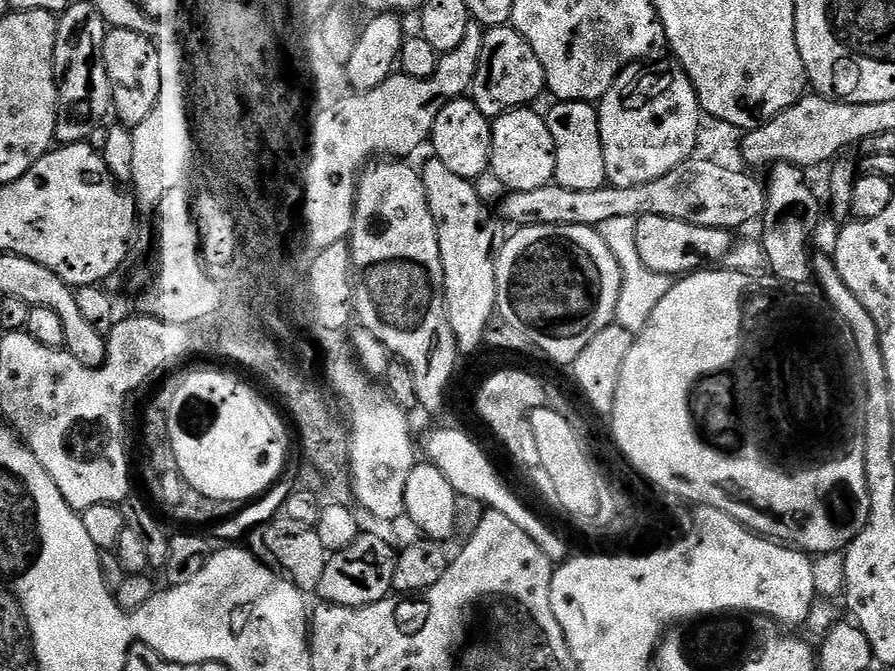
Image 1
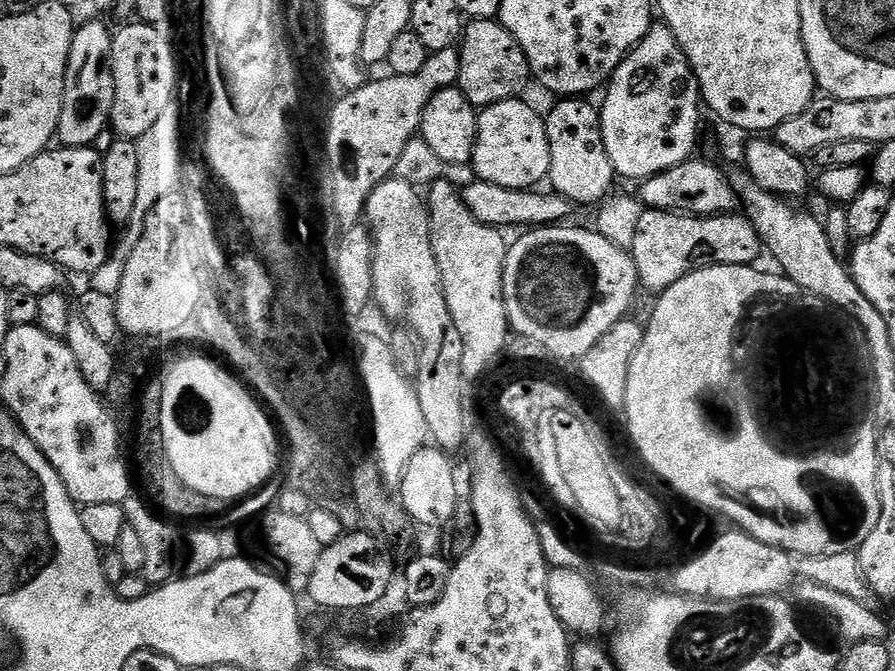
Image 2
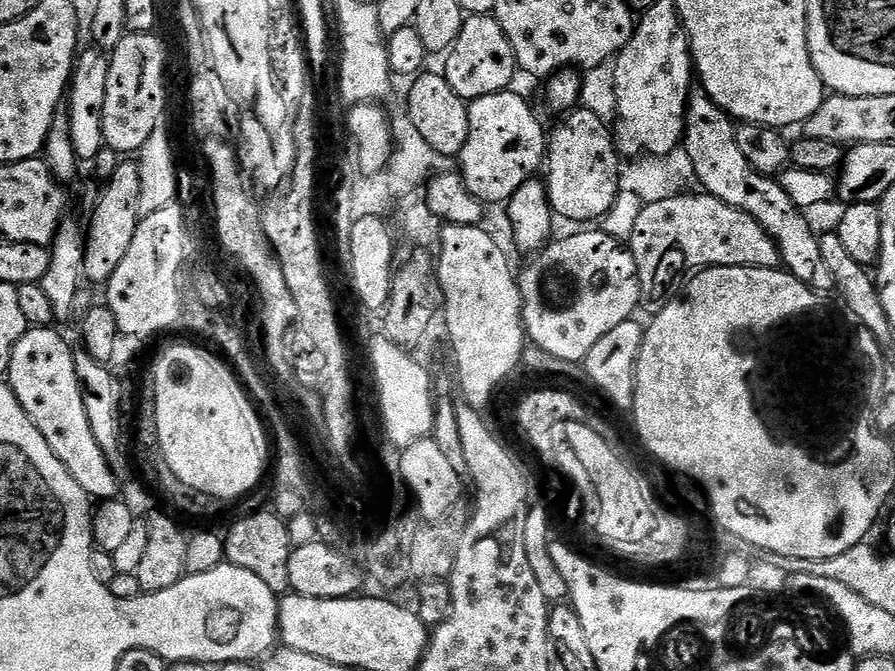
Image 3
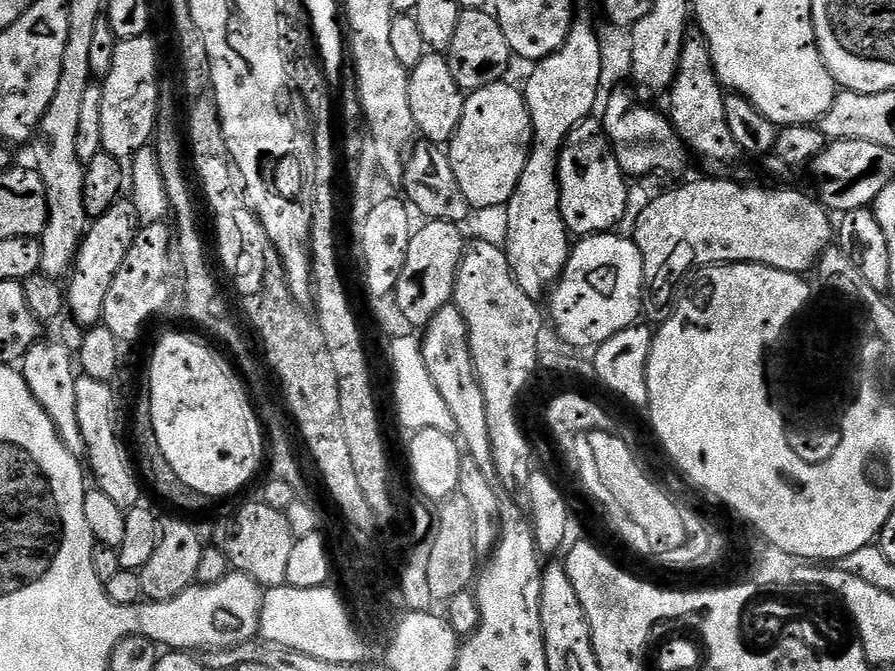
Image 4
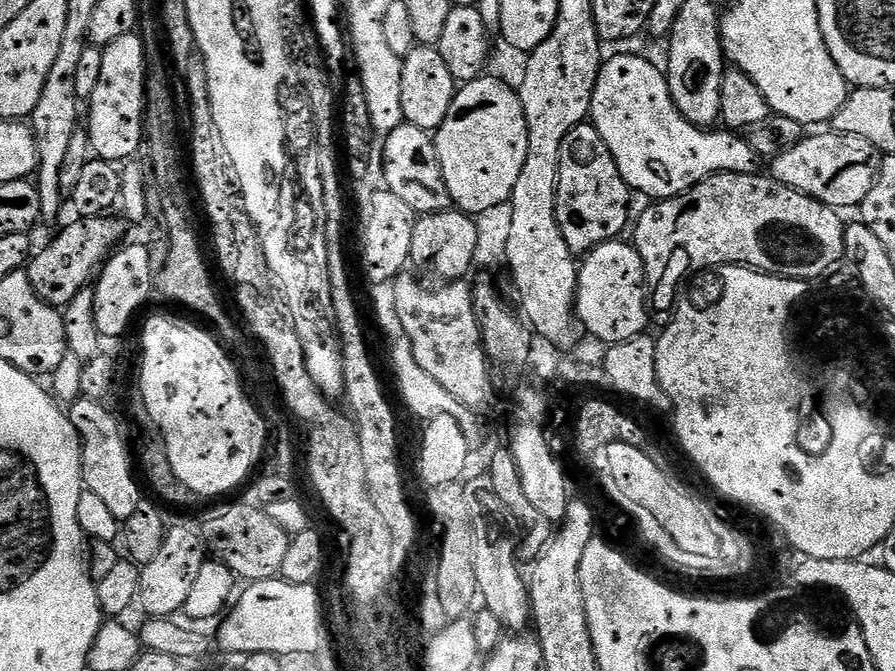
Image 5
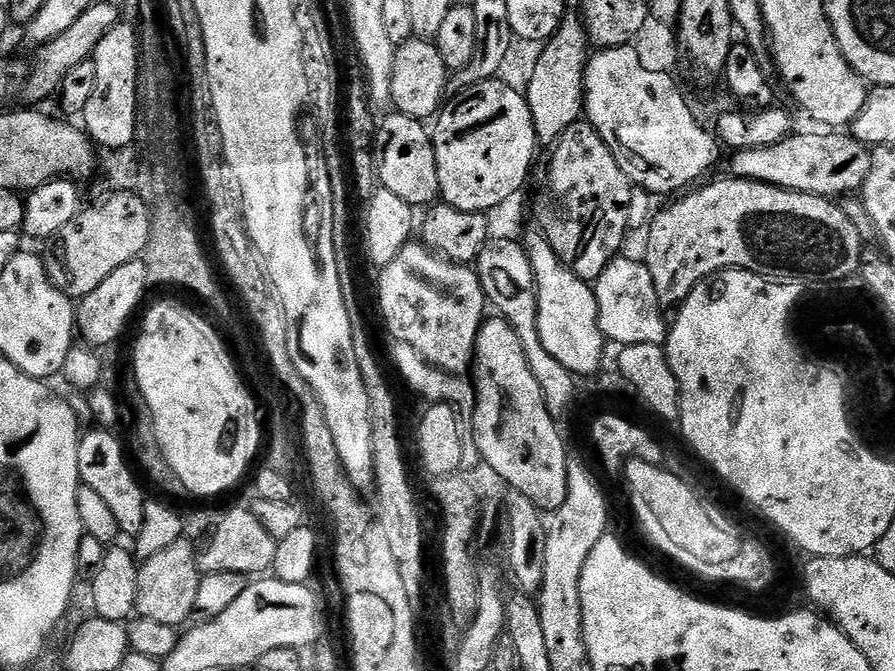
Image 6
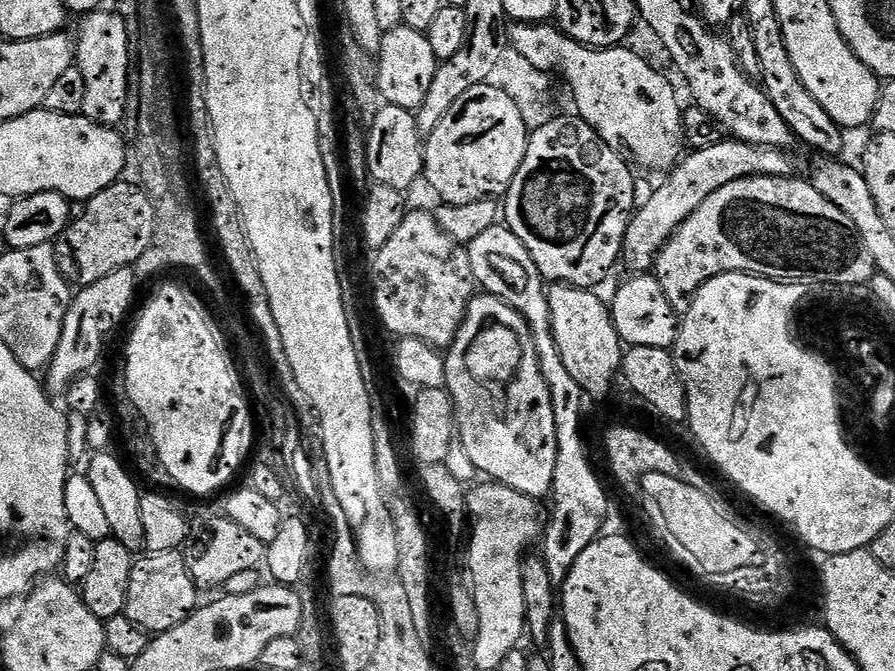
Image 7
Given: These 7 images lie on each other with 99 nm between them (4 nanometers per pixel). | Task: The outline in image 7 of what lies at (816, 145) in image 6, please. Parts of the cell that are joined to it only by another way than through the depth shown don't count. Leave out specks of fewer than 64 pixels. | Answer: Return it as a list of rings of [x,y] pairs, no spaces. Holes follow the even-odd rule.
[[[724,138],[714,146],[689,151],[667,173],[668,181],[653,191],[650,202],[635,209],[624,235],[622,264],[629,268],[629,273],[647,273],[655,265],[665,242],[680,229],[686,218],[690,218],[690,214],[694,214],[694,210],[698,210],[698,206],[702,206],[702,202],[706,202],[706,198],[710,198],[710,194],[714,194],[714,190],[722,190],[722,186],[741,176],[791,176],[797,170],[788,155],[782,148],[760,148],[735,138]]]

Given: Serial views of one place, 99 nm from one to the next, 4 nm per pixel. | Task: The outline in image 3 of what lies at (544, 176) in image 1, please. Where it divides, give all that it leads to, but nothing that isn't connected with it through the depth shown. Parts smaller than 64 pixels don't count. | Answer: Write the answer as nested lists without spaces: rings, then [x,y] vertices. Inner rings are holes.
[[[499,92],[498,94],[486,94],[486,98],[478,98],[468,104],[468,121],[470,130],[466,138],[466,146],[462,146],[458,157],[458,171],[464,177],[464,184],[485,205],[503,205],[522,186],[541,171],[546,160],[546,128],[540,125],[536,117],[533,105],[527,100],[518,98],[513,92]]]

